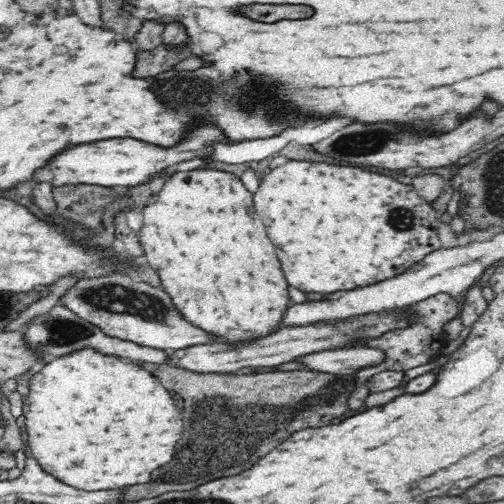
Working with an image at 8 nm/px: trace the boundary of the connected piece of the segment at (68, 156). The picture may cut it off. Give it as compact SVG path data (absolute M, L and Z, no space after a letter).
M204 126L204 128L196 130L194 134L190 134L176 148L158 148L158 146L138 142L138 140L118 140L118 138L100 140L100 142L70 146L70 148L54 154L54 158L48 160L46 168L52 172L54 186L66 186L66 184L96 184L96 186L102 187L136 186L136 184L144 184L144 180L150 174L154 174L166 166L194 158L194 150L202 150L202 148L210 150L210 146L216 138L218 138L218 130Z

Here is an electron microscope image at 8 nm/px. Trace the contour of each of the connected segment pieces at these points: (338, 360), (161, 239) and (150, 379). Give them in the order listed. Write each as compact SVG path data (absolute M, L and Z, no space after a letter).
M334 348L299 356L295 362L304 365L310 373L330 374L333 376L350 375L363 366L378 364L383 354L373 348Z
M210 168L174 172L154 198L156 202L140 208L140 243L148 264L158 273L162 286L172 296L172 303L186 320L208 332L226 336L230 342L265 337L280 328L281 316L292 303L286 292L288 282L278 266L266 228L252 208L252 194L238 176Z
M85 346L78 350L63 354L58 358L52 359L50 362L36 368L25 379L23 379L30 389L28 394L28 410L24 412L26 424L25 448L27 453L34 457L48 473L60 479L60 481L82 490L108 490L108 488L124 488L124 486L132 486L132 484L142 484L150 480L150 472L166 462L170 462L170 458L174 456L174 448L176 442L180 441L183 436L182 414L176 408L172 396L168 394L168 390L164 386L160 386L160 380L156 376L152 376L150 372L146 372L142 366L126 362L122 358L110 356L110 354L102 354L100 350L94 347Z

